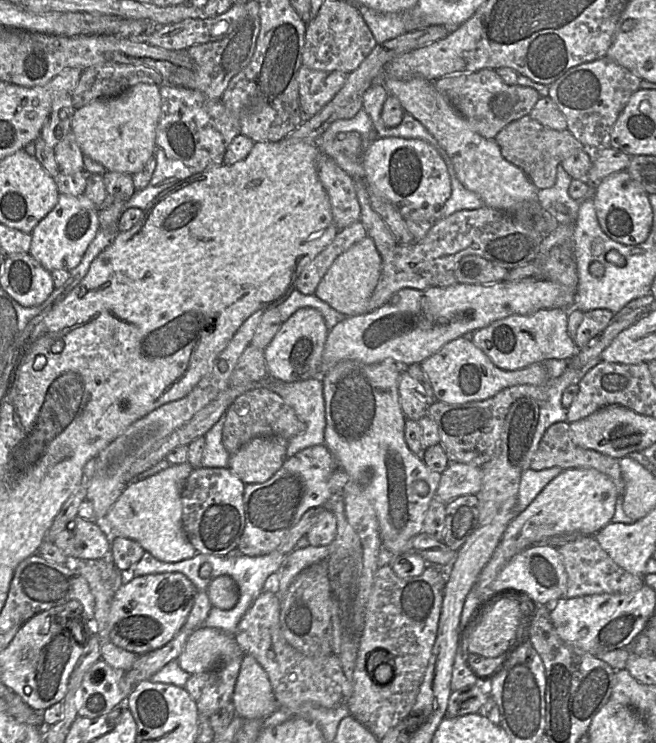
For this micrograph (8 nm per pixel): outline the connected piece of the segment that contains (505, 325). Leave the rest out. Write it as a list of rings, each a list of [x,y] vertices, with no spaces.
[[[540,309],[532,314],[514,314],[474,332],[472,342],[492,363],[503,370],[518,370],[550,359],[571,360],[579,350],[567,331],[568,310]]]

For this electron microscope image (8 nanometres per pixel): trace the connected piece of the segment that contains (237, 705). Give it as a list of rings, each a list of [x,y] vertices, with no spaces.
[[[243,655],[232,703],[236,715],[246,720],[265,719],[278,709],[267,673],[251,655]]]

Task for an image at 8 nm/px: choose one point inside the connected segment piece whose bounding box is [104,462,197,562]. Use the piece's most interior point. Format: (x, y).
(149, 511)

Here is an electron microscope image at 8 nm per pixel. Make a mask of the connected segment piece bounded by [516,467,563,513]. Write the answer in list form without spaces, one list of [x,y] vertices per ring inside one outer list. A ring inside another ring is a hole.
[[[552,467],[540,471],[531,468],[522,471],[519,490],[516,495],[518,513],[521,513],[544,489],[544,487],[563,471],[560,467]]]

